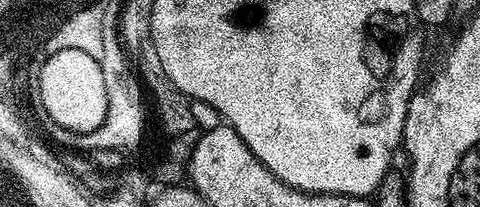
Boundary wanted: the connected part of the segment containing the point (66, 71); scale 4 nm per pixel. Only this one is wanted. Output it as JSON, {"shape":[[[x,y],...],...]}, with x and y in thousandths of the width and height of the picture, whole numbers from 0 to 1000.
{"shape":[[[121,242],[88,319],[83,464],[92,536],[121,609],[148,638],[185,638],[221,570],[221,396],[213,396],[206,290],[171,242]]]}

